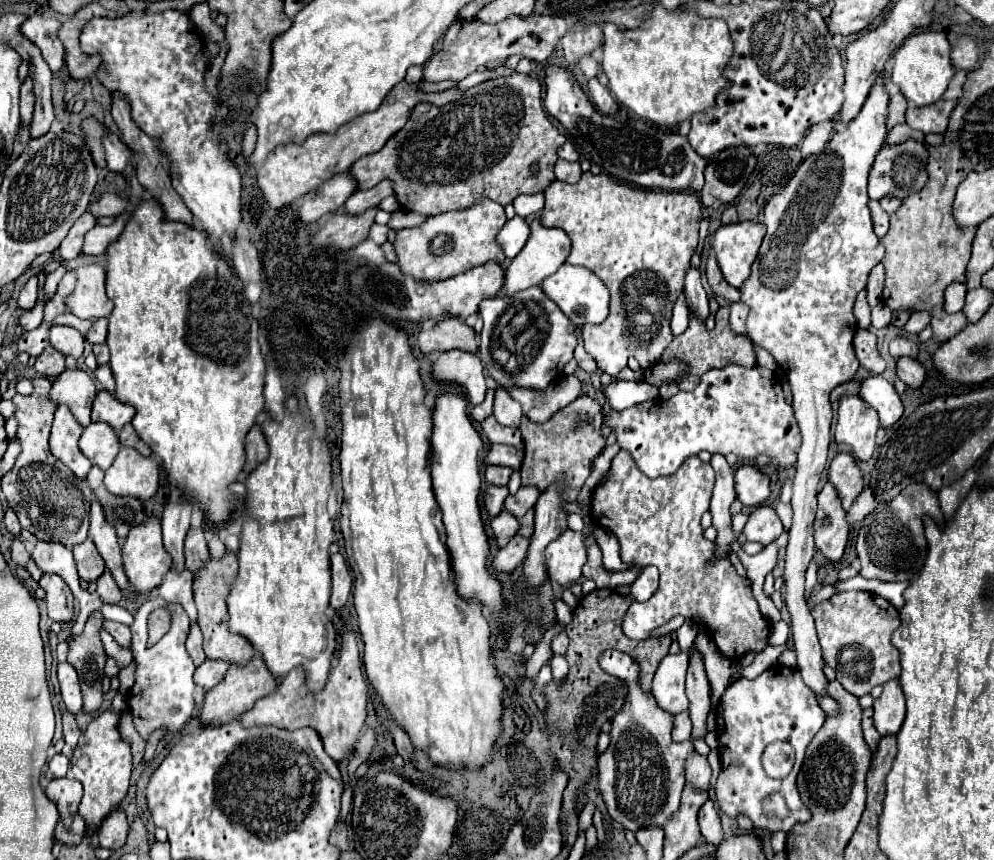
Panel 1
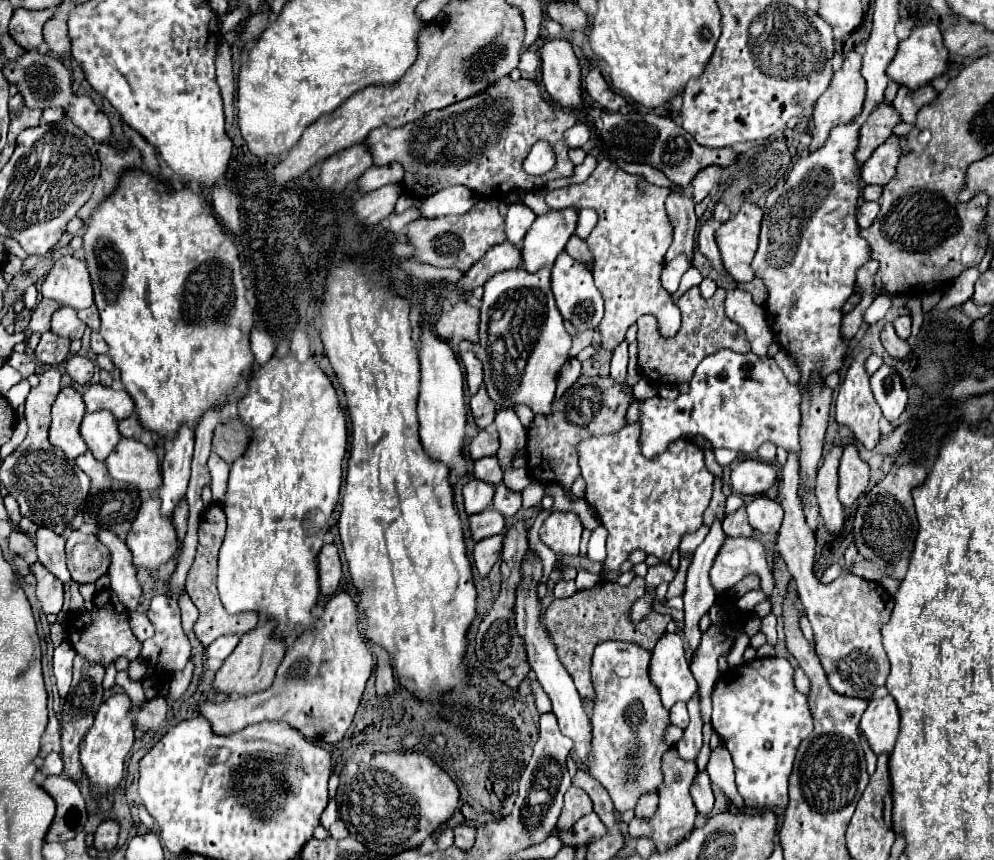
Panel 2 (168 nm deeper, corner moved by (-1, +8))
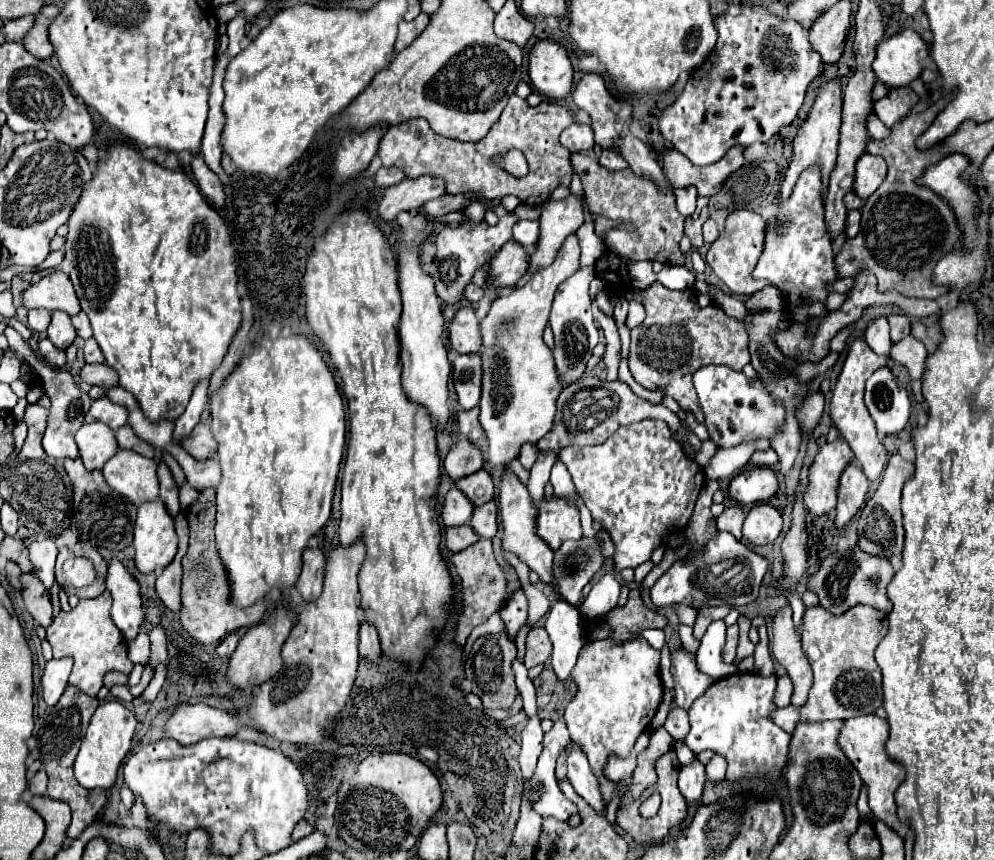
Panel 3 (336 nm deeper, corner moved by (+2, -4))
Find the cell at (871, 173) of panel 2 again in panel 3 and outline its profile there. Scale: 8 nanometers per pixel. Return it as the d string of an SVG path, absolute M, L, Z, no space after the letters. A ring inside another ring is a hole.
M865 153L857 161L855 193L861 199L871 197L871 193L875 193L875 189L879 189L879 185L885 181L885 177L887 177L887 165L885 165L883 157L875 157L875 155Z

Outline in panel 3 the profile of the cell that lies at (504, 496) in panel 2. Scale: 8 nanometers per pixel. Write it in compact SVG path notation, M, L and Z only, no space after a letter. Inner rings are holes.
M489 501L485 505L479 505L473 511L471 527L475 529L475 533L479 537L491 539L497 533L497 529L499 529L499 523L497 523L497 503L495 501Z

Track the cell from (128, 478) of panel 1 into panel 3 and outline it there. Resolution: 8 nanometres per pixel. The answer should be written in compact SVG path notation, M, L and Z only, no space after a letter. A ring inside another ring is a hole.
M119 449L101 471L105 481L137 507L159 497L157 465L153 459L147 459L135 451Z

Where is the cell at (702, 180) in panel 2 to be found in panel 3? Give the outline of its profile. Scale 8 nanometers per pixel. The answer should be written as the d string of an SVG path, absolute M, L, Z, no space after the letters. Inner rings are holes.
M683 187L683 189L675 189L673 191L675 199L677 199L677 209L683 217L693 215L695 207L697 207L697 189L695 187Z

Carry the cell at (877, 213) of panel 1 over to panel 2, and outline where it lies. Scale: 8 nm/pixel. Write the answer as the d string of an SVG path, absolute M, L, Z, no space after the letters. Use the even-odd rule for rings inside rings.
M864 201L864 203L860 205L860 209L858 209L858 225L862 225L862 229L868 227L868 225L872 225L876 215L878 215L878 203L874 203L874 201Z

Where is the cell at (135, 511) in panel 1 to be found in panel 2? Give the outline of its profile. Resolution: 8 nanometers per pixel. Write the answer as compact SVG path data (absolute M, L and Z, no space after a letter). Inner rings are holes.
M86 451L84 455L80 455L76 459L76 465L90 477L90 493L84 505L84 525L90 525L90 529L96 533L98 529L108 529L112 533L116 533L118 537L124 537L130 531L130 525L140 509L140 493L138 489L134 489L128 483L120 483L114 481L108 471L106 465L98 459L92 457L90 451Z

